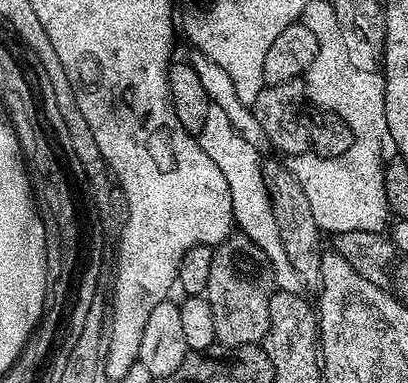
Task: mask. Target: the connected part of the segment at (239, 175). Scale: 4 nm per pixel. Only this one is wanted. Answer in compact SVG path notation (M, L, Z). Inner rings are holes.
M210 103L207 110L207 122L203 122L203 130L199 137L203 154L219 166L223 179L227 182L227 190L231 190L231 206L236 227L251 242L255 242L269 259L269 266L273 274L276 287L282 292L302 291L302 277L291 266L291 258L287 258L287 250L283 250L283 238L279 238L279 225L275 222L275 214L271 210L271 202L267 194L267 186L261 169L262 153L255 150L254 146L246 141L231 126L223 106Z

